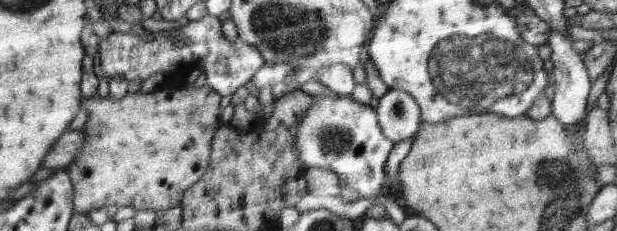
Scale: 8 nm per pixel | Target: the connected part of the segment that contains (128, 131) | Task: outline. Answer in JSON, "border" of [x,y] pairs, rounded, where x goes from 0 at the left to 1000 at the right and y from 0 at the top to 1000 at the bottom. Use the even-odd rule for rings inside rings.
{"border":[[[308,364],[293,390],[279,390],[274,407],[266,411],[258,407],[258,390],[253,390],[250,394],[250,416],[250,424],[245,424],[246,403],[220,394],[217,403],[204,403],[204,416],[194,424],[194,433],[185,433],[182,416],[162,424],[160,411],[154,411],[149,416],[149,424],[139,424],[139,433],[133,442],[133,468],[139,472],[143,502],[146,502],[133,554],[136,558],[136,576],[139,576],[139,606],[136,606],[136,623],[126,641],[126,667],[120,675],[118,701],[105,727],[118,801],[118,918],[122,926],[143,931],[164,896],[173,900],[185,883],[191,896],[214,896],[224,913],[254,905],[254,922],[261,922],[290,896],[297,844],[334,749],[342,675],[342,623],[357,545],[355,511],[360,472],[357,463],[358,407],[347,398],[337,368],[318,377]]]}

